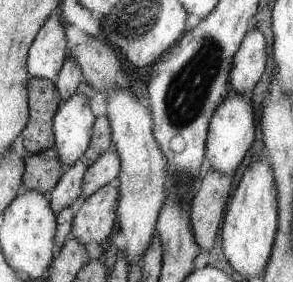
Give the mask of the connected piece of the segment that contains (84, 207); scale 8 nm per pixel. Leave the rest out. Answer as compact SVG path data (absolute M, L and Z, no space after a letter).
M114 179L101 187L95 195L80 201L81 209L74 214L70 237L83 245L108 244L111 233L115 233L115 207L120 191L117 185L119 180Z

